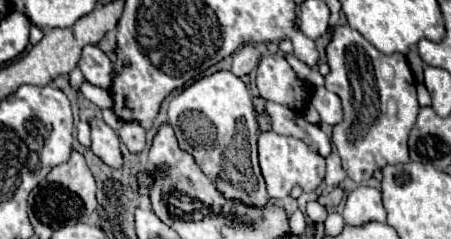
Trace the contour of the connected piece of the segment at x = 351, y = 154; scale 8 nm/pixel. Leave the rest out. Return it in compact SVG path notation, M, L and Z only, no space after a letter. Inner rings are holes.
M342 25L332 31L326 47L330 73L326 89L342 99L344 121L334 125L332 143L338 147L342 167L348 177L362 183L386 163L408 163L408 135L418 117L416 79L410 73L404 55L382 55L356 29ZM412 75L412 79L410 79ZM396 103L396 105L394 105Z

